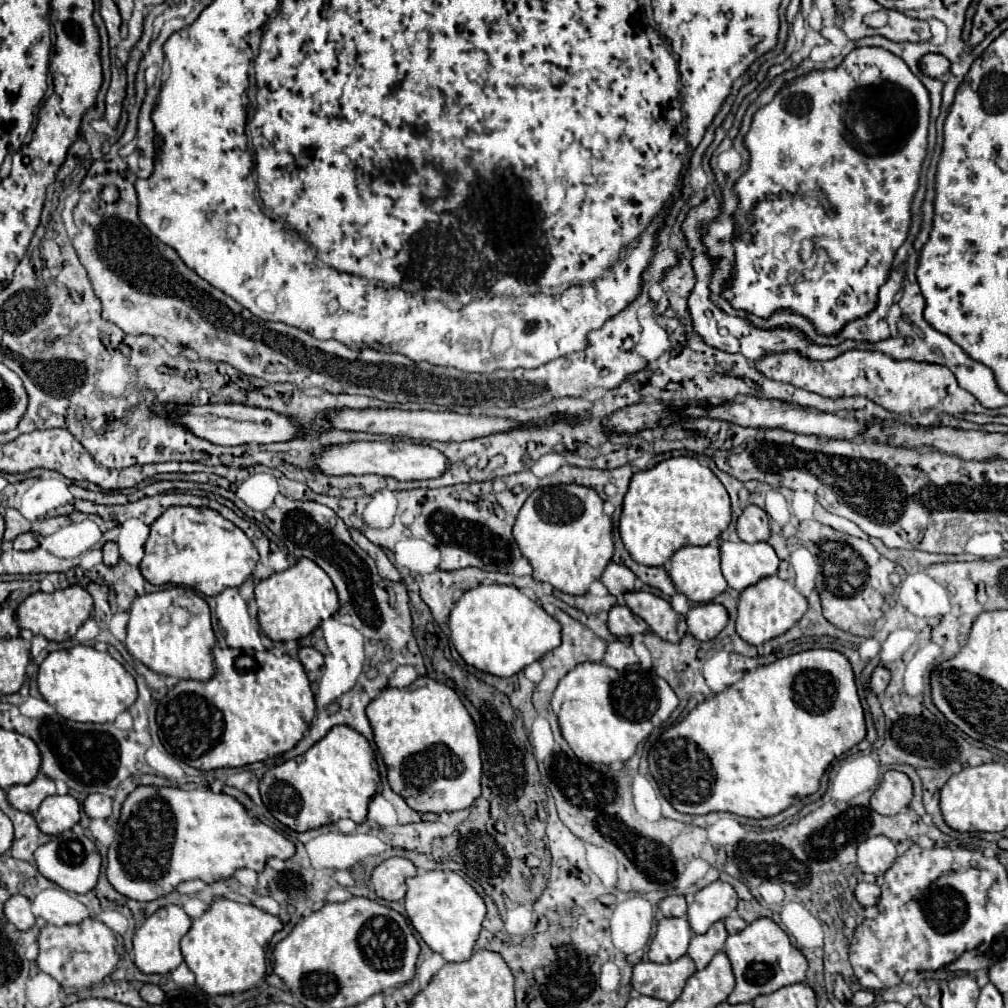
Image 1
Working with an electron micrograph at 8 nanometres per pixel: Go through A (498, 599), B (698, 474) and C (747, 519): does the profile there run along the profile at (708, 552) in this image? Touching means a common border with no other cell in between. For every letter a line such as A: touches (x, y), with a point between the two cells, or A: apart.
A: apart
B: touches (687, 545)
C: apart

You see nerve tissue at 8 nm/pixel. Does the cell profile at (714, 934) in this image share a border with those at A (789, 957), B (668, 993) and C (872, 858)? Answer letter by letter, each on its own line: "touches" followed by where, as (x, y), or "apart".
A: touches (724, 942)
B: touches (692, 960)
C: apart

